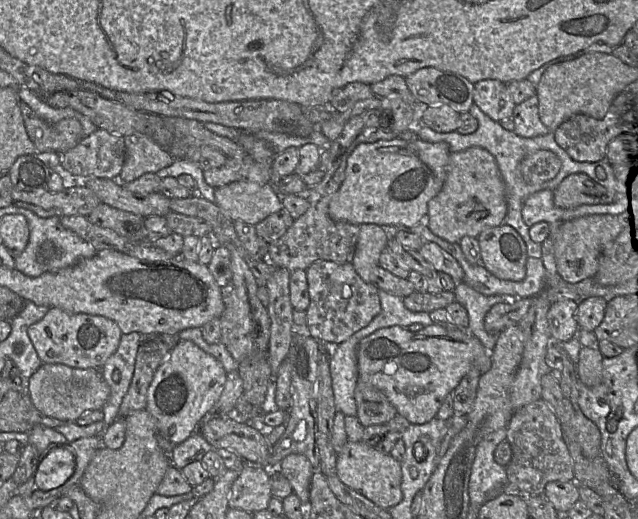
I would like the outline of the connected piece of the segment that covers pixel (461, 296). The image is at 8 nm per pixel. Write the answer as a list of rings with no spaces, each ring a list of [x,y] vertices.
[[[460,282],[454,289],[455,302],[461,304],[468,314],[469,330],[476,336],[487,350],[490,352],[494,349],[497,335],[489,334],[484,327],[484,318],[487,312],[497,303],[503,303],[508,297],[493,295],[483,295],[464,282]]]

